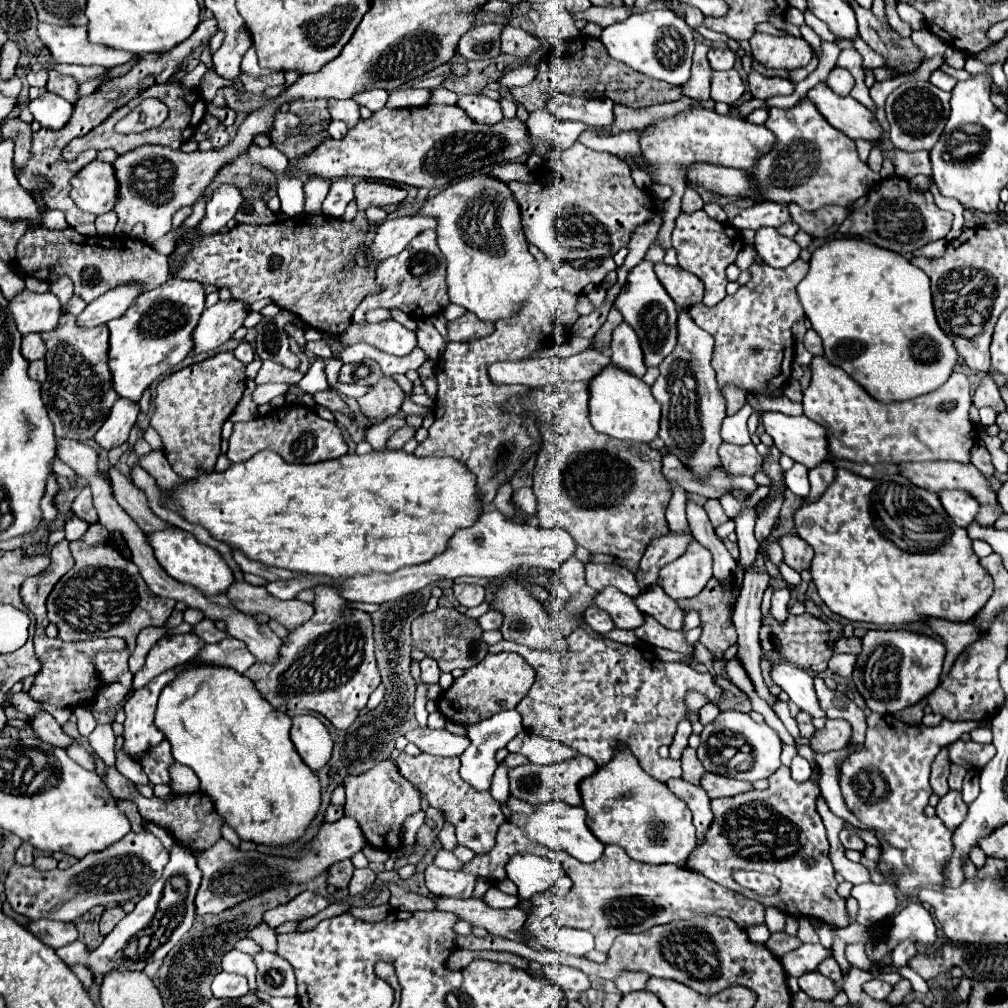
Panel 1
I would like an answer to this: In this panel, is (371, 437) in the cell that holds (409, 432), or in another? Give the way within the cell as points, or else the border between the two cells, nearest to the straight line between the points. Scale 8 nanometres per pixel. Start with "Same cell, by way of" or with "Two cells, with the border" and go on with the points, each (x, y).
Two cells, with the border (387, 449), (386, 444), (388, 443), (388, 440), (391, 438), (391, 436), (397, 430), (401, 429), (407, 424)

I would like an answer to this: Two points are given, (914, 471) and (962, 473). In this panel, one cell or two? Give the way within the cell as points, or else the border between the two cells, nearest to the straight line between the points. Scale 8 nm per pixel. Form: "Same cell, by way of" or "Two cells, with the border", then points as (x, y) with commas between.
Same cell, by way of (938, 470)

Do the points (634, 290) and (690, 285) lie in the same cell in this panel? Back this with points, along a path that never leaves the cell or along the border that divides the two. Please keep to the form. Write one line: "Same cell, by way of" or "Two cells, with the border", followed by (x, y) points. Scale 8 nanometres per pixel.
Two cells, with the border (655, 264), (655, 273), (658, 277), (659, 283), (662, 284), (664, 290), (668, 292), (670, 298), (677, 304), (677, 309), (679, 309)

